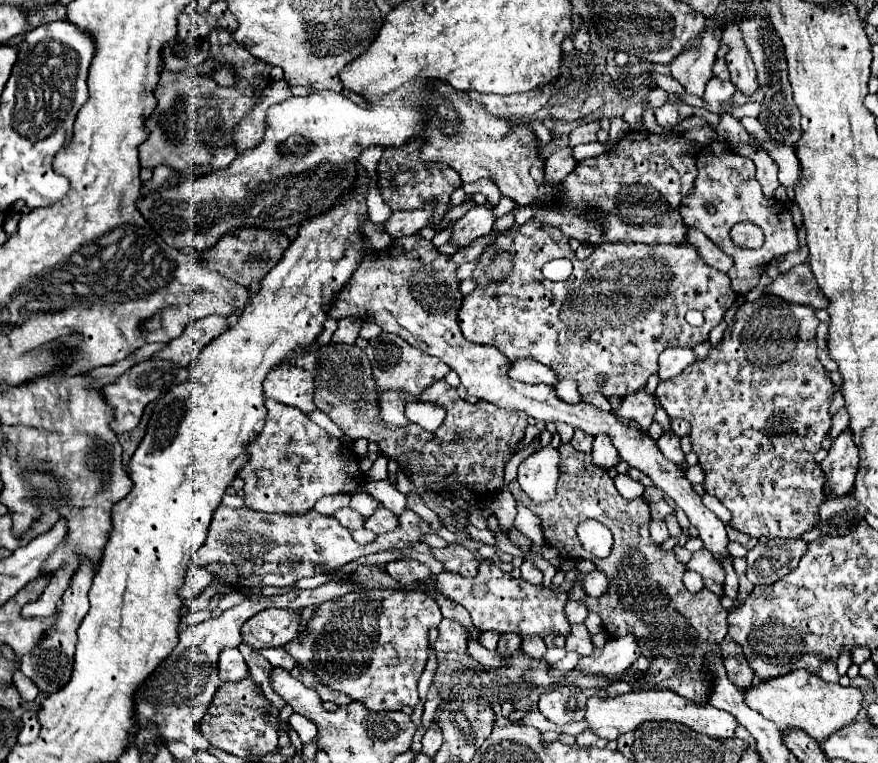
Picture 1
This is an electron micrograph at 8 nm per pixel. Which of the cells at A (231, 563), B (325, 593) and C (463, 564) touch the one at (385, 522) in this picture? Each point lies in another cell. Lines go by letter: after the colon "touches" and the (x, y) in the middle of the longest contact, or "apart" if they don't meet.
A: touches (393, 531)
B: apart
C: apart

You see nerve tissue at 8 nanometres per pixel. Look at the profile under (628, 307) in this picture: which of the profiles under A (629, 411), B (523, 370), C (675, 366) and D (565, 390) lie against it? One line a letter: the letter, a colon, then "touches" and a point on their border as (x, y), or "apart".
A: touches (632, 392)
B: touches (540, 363)
C: touches (665, 349)
D: touches (575, 382)

